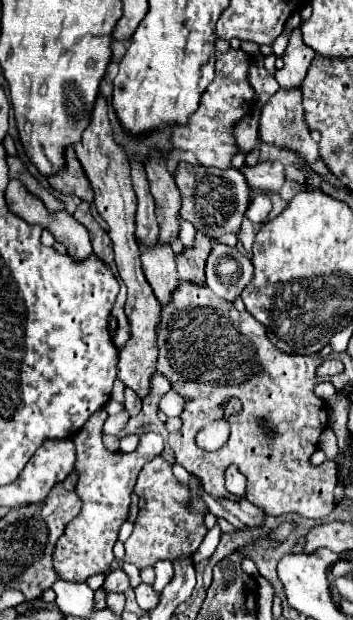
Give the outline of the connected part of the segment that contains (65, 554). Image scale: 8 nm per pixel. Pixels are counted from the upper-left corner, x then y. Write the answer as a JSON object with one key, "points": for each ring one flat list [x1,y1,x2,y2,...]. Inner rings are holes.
{"points":[[100,409,84,429,88,433,76,433,72,437,76,449,76,462,74,470,77,473,76,492,82,501,82,509,76,519,70,521,66,527,66,533,56,543,52,561,58,571,58,575,64,581,82,583,90,575,96,573,108,573,110,565,114,561,112,547,118,539,118,529,128,517,130,507,130,495,134,491,136,479,140,469,158,457,164,449,164,441,158,433,144,433,140,437,138,449,132,453,110,453,102,443,102,423,106,421,106,409]]}

